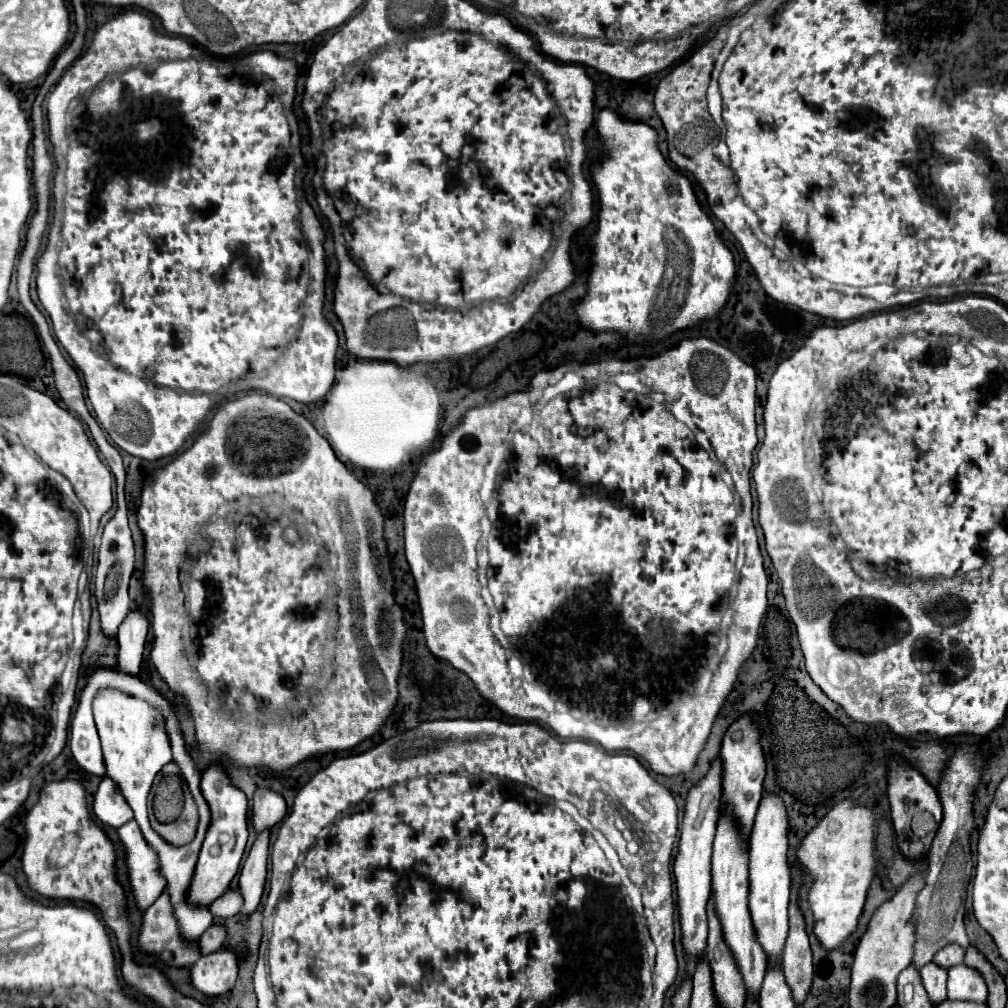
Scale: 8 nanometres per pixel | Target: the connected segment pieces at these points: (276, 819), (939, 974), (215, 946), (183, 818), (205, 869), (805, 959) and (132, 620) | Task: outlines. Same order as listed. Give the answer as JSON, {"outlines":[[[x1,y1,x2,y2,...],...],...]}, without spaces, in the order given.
{"outlines":[[[259,788,253,798,253,808,251,808,251,822,255,832,271,830,275,824,279,824,285,814,287,814,287,804,279,792]],[[929,962,919,970,919,974,921,974,921,982,931,1004,939,1004,947,1000,947,970,945,968]],[[213,924,211,928,207,928,207,932,199,940,199,952,201,952,201,956,203,954,211,954,215,950,221,950,223,940,225,940,225,928,223,926,215,926]],[[181,814,175,822,169,822,169,824,159,822,157,832,163,836,163,840,167,840,167,844,183,846,195,838,197,820,199,820,197,814]],[[211,766,203,772,201,792,211,810,211,824,199,852,195,876,187,890,187,904,191,904,193,908,207,908,229,890,231,880,239,872,239,864,247,844,247,798,239,788,231,784,221,766]],[[795,868,793,870,793,892,791,892,791,904,789,904,789,936,783,950,783,974,785,982,793,992,795,1004,803,1004,807,998,807,992,811,988,813,980,813,966,811,966,811,948,809,938,805,932,803,914,797,908,797,888,799,888,801,874]],[[131,610,119,628,119,664,117,670,127,676,139,676,143,648,147,638,149,622,139,610]]]}

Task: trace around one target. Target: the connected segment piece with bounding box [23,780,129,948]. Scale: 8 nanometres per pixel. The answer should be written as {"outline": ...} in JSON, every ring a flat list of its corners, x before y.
{"outline":[[57,780,43,786,39,802,25,814,23,872,29,888,49,900,81,900,99,908,115,932,119,948,129,944,125,892,115,878,115,848,105,832,89,818,85,788,77,780]]}

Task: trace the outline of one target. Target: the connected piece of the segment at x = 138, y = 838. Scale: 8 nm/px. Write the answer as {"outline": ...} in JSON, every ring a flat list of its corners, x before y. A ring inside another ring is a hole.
{"outline":[[135,820,121,826,117,834,125,848,125,866,135,904,141,912,145,912,165,890,165,880,159,874,157,856,143,840]]}

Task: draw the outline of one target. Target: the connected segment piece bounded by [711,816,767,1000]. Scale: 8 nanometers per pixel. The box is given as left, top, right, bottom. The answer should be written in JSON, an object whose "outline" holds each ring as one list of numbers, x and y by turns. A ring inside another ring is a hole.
{"outline":[[721,816,717,824,717,834,713,842,713,862,711,862,711,890,713,890,713,902,715,902,715,914,721,924,723,940,729,948,729,952,735,958,735,964,741,972,743,986,747,996,759,998,759,990,765,976,765,956,761,946,755,942,753,936,753,922,747,908,747,896,749,896,749,880,747,880,747,852,749,848,743,846,743,840,739,840,739,830,735,828,735,822,729,816]]}

